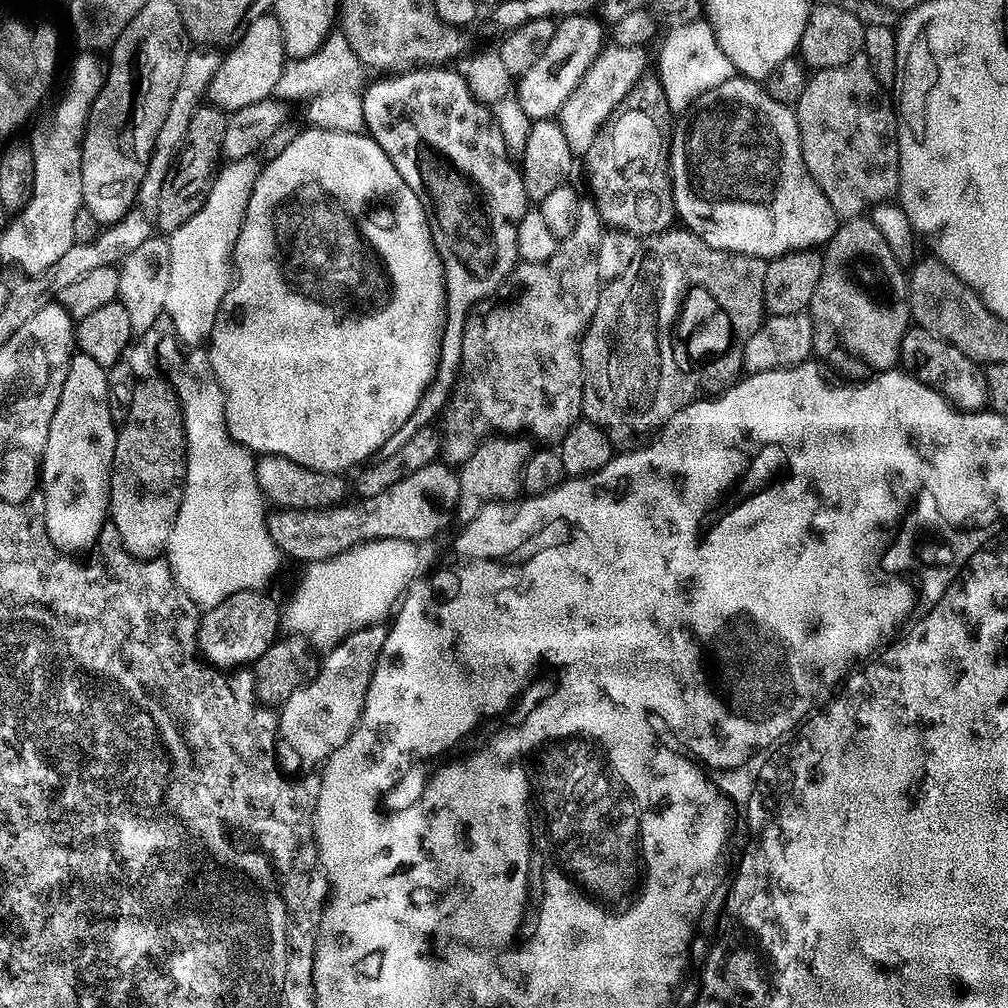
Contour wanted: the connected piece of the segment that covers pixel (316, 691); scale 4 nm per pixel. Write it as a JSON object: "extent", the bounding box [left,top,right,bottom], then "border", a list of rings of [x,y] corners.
{"extent":[278,623,388,765],"border":[[[383,623],[371,624],[354,634],[347,636],[334,648],[327,649],[326,655],[320,660],[320,669],[308,684],[303,684],[290,698],[286,698],[278,708],[280,721],[279,739],[288,743],[288,748],[300,760],[308,764],[323,765],[324,761],[334,754],[350,738],[350,734],[360,724],[360,715],[364,709],[366,690],[370,686],[370,678],[374,674],[374,666],[378,662],[378,654],[382,654],[382,646],[386,646],[388,628]]]}

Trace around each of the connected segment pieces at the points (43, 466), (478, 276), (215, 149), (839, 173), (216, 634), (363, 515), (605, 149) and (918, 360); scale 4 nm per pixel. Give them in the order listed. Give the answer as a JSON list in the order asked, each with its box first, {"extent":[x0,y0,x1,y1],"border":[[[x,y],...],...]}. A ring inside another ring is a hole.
[{"extent":[40,351,117,554],"border":[[[77,351],[70,362],[70,370],[66,370],[66,382],[62,382],[62,398],[58,398],[58,410],[54,410],[54,418],[50,418],[50,430],[44,447],[44,458],[40,461],[40,484],[42,485],[42,499],[44,501],[44,528],[48,531],[48,540],[59,551],[65,554],[80,554],[83,548],[91,549],[104,525],[109,523],[108,515],[108,483],[112,477],[112,459],[116,445],[117,424],[110,418],[110,402],[108,401],[108,369],[98,366],[90,354]]]},{"extent":[362,66,530,457],"border":[[[417,66],[399,74],[388,74],[385,80],[376,80],[363,90],[362,114],[367,135],[372,137],[378,146],[394,162],[394,170],[402,174],[402,182],[418,194],[418,202],[426,210],[426,218],[430,226],[430,234],[434,238],[434,246],[440,255],[444,267],[444,298],[446,301],[446,319],[444,333],[440,343],[440,357],[436,374],[426,386],[422,398],[418,398],[418,406],[414,406],[414,414],[386,438],[379,451],[381,457],[390,456],[402,450],[410,438],[418,434],[418,430],[435,425],[452,399],[456,382],[460,379],[460,363],[462,362],[462,340],[465,325],[473,315],[475,304],[492,296],[504,283],[509,283],[520,260],[518,252],[518,224],[530,211],[530,201],[524,189],[523,175],[515,163],[512,164],[506,142],[502,138],[502,130],[498,130],[496,117],[489,105],[478,102],[474,94],[466,86],[459,71],[448,66]]]},{"extent":[154,106,229,233],"border":[[[202,106],[194,118],[190,118],[190,130],[186,130],[184,145],[180,147],[176,163],[166,174],[166,182],[162,182],[162,195],[158,198],[158,214],[154,221],[161,233],[178,230],[182,222],[198,214],[208,187],[218,172],[218,163],[222,158],[222,138],[226,138],[228,118],[229,113],[215,106]]]},{"extent":[794,56,900,218],"border":[[[865,56],[850,58],[842,66],[813,71],[802,98],[794,105],[802,158],[814,182],[826,194],[833,212],[840,218],[864,216],[878,204],[891,201],[900,186],[900,151],[898,150],[898,112],[894,100],[887,96],[885,85],[878,82]]]},{"extent":[200,590,282,670],"border":[[[249,590],[236,592],[230,598],[226,598],[218,606],[207,609],[200,617],[200,650],[209,663],[225,670],[235,670],[241,666],[255,665],[257,658],[266,654],[268,647],[278,638],[276,631],[282,628],[282,612],[276,609],[276,604],[268,596],[263,596],[263,591]]]},{"extent":[267,462,460,565],"border":[[[444,462],[427,464],[422,470],[414,470],[410,478],[396,482],[377,496],[369,496],[359,501],[356,506],[337,506],[325,508],[321,512],[314,510],[298,510],[297,508],[282,508],[267,517],[268,533],[274,546],[285,557],[292,560],[305,560],[305,565],[317,564],[323,560],[334,558],[346,550],[356,548],[360,544],[369,544],[371,540],[408,540],[411,544],[419,545],[420,540],[432,540],[448,523],[457,511],[460,503],[460,477],[455,467]]]},{"extent":[586,82,674,238],"border":[[[641,82],[632,88],[632,93],[616,109],[612,119],[600,127],[594,138],[594,146],[586,154],[588,180],[592,186],[591,197],[596,202],[598,214],[605,225],[621,228],[637,238],[651,232],[660,232],[674,224],[672,194],[668,182],[668,141],[670,139],[670,116],[663,101],[664,91],[659,83]]]},{"extent":[899,326,988,412],"border":[[[912,326],[902,338],[899,367],[918,382],[933,388],[938,395],[944,397],[949,404],[965,411],[975,412],[988,404],[988,391],[984,381],[984,373],[958,346],[950,346],[942,338],[930,334],[926,330]]]}]

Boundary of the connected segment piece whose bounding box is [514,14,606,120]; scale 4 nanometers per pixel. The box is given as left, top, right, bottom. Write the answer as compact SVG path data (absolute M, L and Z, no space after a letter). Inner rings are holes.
M592 14L563 17L557 23L554 38L550 38L550 46L546 46L538 62L534 62L534 66L530 66L530 70L519 77L514 98L522 106L522 110L526 110L531 120L559 117L560 107L566 102L566 98L570 98L586 70L590 70L590 66L606 46L605 25L599 19L596 21L596 18Z

